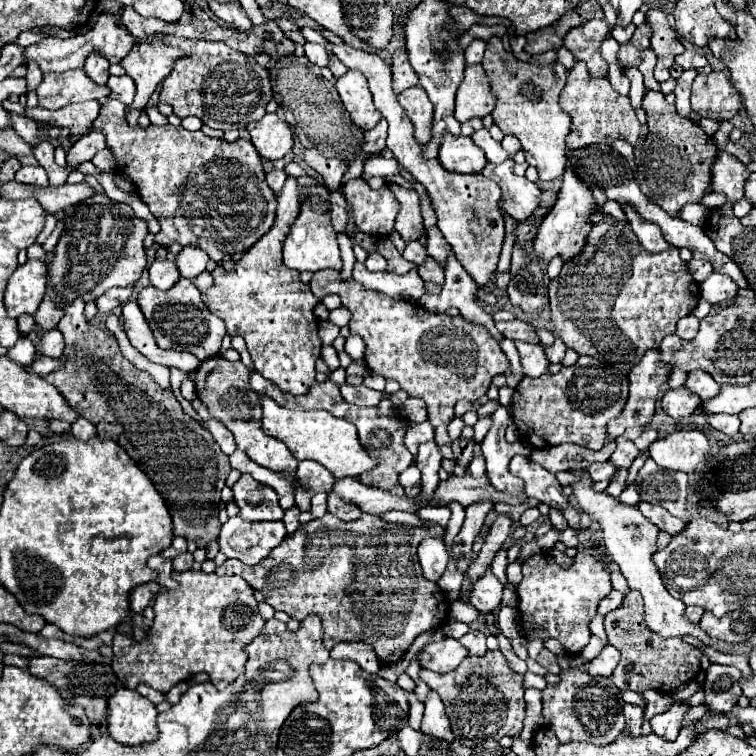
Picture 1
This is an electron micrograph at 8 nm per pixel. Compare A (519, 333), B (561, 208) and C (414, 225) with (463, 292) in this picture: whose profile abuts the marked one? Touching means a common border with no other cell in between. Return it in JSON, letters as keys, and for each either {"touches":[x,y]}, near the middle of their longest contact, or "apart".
{"A":{"touches":[498,331]},"B":"apart","C":"apart"}

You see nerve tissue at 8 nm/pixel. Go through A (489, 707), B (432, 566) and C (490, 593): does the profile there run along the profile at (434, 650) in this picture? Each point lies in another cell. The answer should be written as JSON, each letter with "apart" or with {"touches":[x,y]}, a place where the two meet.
{"A":{"touches":[444,673]},"B":"apart","C":"apart"}

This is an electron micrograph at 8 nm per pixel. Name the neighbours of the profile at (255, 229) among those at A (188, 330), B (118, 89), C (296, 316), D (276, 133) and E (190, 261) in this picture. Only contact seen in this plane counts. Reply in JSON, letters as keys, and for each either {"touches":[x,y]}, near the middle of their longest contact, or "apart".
{"A":"apart","B":{"touches":[120,101]},"C":{"touches":[269,228]},"D":{"touches":[255,148]},"E":{"touches":[199,249]}}

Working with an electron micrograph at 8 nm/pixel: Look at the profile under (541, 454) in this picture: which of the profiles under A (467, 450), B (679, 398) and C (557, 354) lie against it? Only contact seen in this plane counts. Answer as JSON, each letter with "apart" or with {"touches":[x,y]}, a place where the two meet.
{"A":"apart","B":"apart","C":"apart"}

